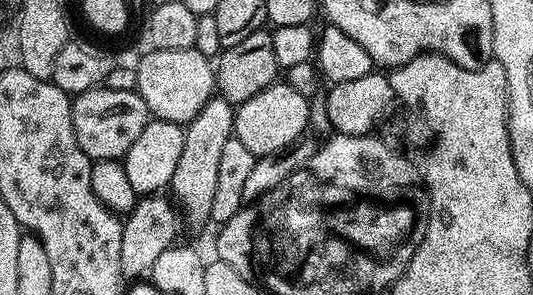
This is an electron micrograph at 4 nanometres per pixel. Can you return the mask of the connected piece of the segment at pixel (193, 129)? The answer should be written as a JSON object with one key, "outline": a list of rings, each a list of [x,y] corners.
{"outline":[[[219,94],[195,114],[190,124],[184,125],[183,154],[175,166],[169,188],[172,199],[183,213],[184,219],[193,224],[210,223],[211,201],[215,198],[215,178],[219,175],[219,154],[228,140],[234,139],[233,114],[234,105],[229,104]]]}

